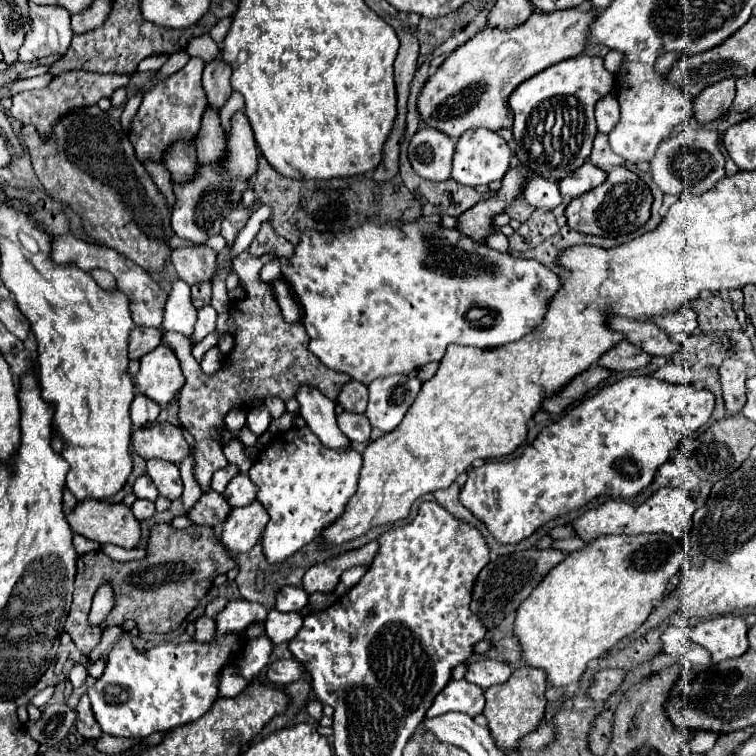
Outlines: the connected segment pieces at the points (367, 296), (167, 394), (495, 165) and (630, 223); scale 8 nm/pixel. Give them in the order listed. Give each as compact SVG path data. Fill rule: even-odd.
M418 217L414 221L402 221L402 223L384 223L384 225L362 223L354 229L346 229L346 231L338 231L338 233L320 233L314 229L306 229L294 249L294 255L280 259L280 269L282 269L286 283L292 287L300 305L304 307L302 323L310 337L310 345L308 345L310 353L314 353L326 367L346 373L346 375L350 375L350 379L360 381L366 387L378 377L390 377L394 373L408 375L410 371L416 371L416 369L424 367L426 363L440 361L446 353L446 347L452 343L470 345L470 347L478 347L478 349L494 349L494 347L502 347L506 343L522 339L524 335L534 331L536 325L542 323L542 319L550 307L550 301L562 287L558 275L554 275L546 265L540 265L534 259L516 257L512 253L498 253L496 249L490 249L486 243L474 241L472 237L464 235L460 229L442 227L440 221L428 221L426 217Z
M158 345L154 351L142 357L134 383L142 395L164 407L184 385L184 375L172 349Z
M470 129L456 143L452 179L458 181L460 185L468 185L468 187L502 181L502 177L506 175L506 171L510 167L510 159L512 159L512 149L498 133L488 131L488 129Z
M614 167L600 187L570 201L570 205L566 207L566 217L570 229L580 231L584 235L618 237L634 233L640 227L644 227L646 221L650 219L650 207L652 207L650 187L626 167Z

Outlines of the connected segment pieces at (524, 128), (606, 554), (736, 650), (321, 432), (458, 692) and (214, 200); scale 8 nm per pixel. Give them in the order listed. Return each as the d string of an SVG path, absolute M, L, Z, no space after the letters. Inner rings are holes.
M578 55L526 79L508 99L514 111L514 155L534 175L562 181L586 163L598 133L594 105L614 87L614 75L604 69L600 57Z
M666 533L648 535L602 535L586 543L580 551L570 553L562 563L558 563L544 581L534 589L534 593L522 601L514 621L514 635L520 639L526 665L544 669L548 681L554 687L576 685L586 671L588 661L598 659L612 647L616 647L624 637L632 635L652 613L656 605L662 603L670 589L672 577L680 571L684 563L684 545L666 537Z
M716 617L700 621L690 629L692 641L702 645L714 663L740 657L748 651L748 627L742 617Z
M300 385L296 399L300 403L300 415L306 419L308 427L316 433L316 437L330 449L344 449L350 445L350 441L344 437L344 433L336 425L336 403L328 397L322 397L316 389L310 389L308 385Z
M452 679L442 689L442 693L438 693L426 717L438 717L450 711L476 717L482 713L482 709L484 709L484 691L478 689L478 685L470 685L466 679L460 679L460 681Z
M244 113L232 117L232 133L228 137L228 157L220 167L198 167L194 181L186 185L174 185L176 207L172 209L172 229L180 239L192 243L206 243L212 235L220 233L220 223L230 209L236 209L242 199L220 199L226 193L242 193L248 187L248 179L256 173L256 147L252 127Z

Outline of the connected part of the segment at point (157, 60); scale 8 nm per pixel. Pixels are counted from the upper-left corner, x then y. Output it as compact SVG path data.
M152 55L152 57L146 57L144 61L140 61L138 71L158 71L166 61L168 61L168 55Z

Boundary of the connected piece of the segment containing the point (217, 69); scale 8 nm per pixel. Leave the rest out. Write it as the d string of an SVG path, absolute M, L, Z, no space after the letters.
M216 59L204 67L202 83L204 83L206 97L208 97L208 105L222 109L224 101L230 99L230 95L232 95L230 75L232 75L232 71L222 59Z

